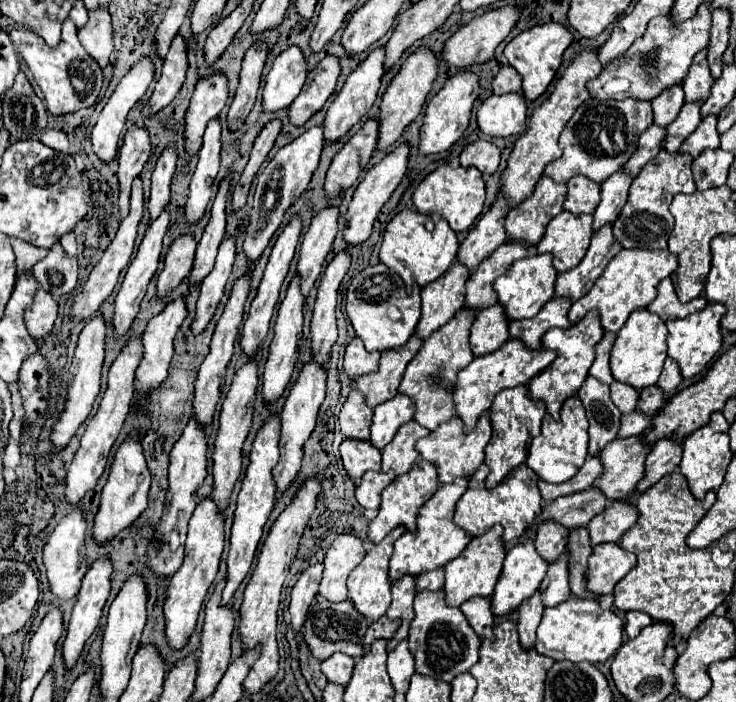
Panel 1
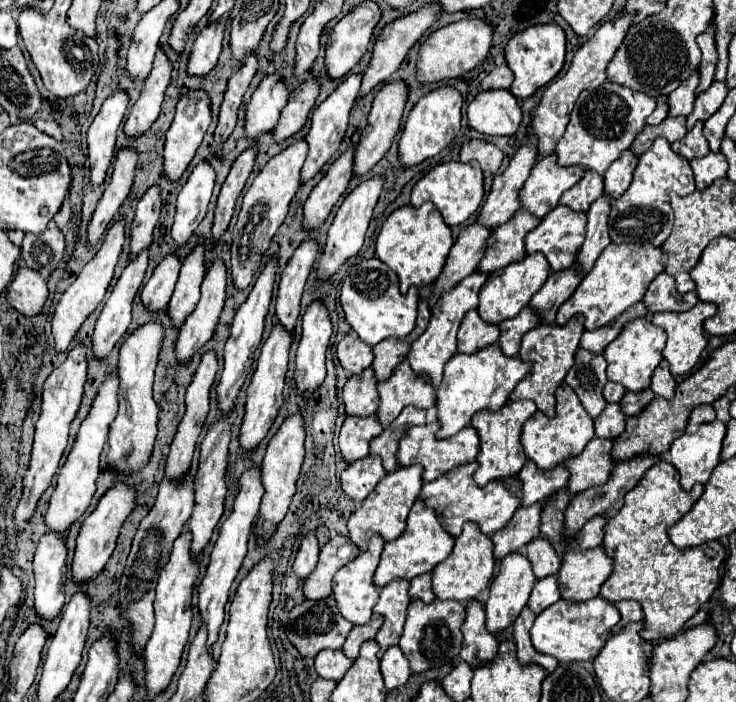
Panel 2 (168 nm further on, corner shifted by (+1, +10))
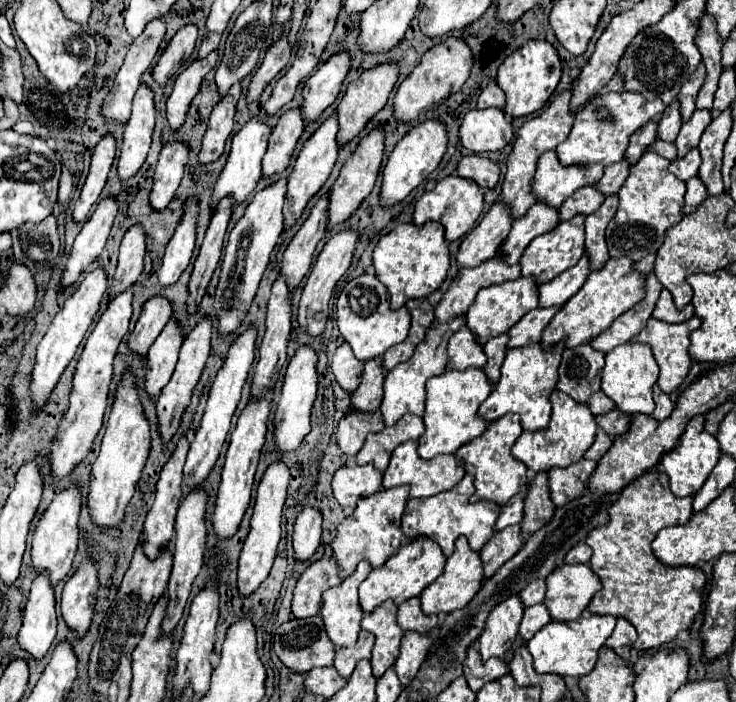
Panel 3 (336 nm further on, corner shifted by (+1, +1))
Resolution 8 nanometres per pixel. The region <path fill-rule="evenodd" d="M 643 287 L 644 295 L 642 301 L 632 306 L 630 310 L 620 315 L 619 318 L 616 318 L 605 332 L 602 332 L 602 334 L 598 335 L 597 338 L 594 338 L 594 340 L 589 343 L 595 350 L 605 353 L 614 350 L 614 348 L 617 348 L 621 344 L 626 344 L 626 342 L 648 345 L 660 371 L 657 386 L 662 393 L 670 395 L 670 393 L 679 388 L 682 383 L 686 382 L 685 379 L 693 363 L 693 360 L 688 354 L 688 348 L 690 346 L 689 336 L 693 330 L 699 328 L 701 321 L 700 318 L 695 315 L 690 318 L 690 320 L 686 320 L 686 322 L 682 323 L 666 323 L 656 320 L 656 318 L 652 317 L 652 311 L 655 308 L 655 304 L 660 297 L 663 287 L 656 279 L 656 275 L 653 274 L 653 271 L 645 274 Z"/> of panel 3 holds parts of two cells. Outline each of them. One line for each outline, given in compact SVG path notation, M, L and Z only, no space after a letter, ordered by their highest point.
M653 271L645 274L643 287L644 295L642 301L632 306L630 310L620 315L619 318L616 318L605 332L602 332L592 342L589 342L590 346L600 352L608 353L621 344L630 342L631 338L634 338L634 335L638 334L646 326L648 319L652 317L652 311L663 287L656 279Z
M695 315L690 320L682 323L666 323L651 317L648 319L646 326L638 334L634 335L634 338L631 338L630 342L639 343L639 345L648 345L651 349L651 353L660 371L657 386L662 393L670 395L682 383L686 382L685 379L693 363L693 360L688 354L688 348L690 346L689 336L693 330L699 328L700 324L700 318Z

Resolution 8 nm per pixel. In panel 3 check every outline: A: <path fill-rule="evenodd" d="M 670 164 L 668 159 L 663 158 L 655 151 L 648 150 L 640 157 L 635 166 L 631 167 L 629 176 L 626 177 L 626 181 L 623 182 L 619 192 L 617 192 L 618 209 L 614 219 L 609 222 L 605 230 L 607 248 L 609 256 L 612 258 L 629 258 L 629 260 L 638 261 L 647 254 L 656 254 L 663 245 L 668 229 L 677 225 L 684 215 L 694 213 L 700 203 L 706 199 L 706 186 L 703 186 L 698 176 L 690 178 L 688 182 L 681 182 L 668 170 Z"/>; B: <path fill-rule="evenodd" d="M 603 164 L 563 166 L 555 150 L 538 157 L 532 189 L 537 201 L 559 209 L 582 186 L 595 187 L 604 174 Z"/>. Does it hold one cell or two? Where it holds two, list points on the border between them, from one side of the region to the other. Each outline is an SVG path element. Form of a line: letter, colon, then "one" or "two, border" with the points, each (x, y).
A: two, border (685, 183), (685, 191), (682, 198), (682, 212), (684, 214)
B: one

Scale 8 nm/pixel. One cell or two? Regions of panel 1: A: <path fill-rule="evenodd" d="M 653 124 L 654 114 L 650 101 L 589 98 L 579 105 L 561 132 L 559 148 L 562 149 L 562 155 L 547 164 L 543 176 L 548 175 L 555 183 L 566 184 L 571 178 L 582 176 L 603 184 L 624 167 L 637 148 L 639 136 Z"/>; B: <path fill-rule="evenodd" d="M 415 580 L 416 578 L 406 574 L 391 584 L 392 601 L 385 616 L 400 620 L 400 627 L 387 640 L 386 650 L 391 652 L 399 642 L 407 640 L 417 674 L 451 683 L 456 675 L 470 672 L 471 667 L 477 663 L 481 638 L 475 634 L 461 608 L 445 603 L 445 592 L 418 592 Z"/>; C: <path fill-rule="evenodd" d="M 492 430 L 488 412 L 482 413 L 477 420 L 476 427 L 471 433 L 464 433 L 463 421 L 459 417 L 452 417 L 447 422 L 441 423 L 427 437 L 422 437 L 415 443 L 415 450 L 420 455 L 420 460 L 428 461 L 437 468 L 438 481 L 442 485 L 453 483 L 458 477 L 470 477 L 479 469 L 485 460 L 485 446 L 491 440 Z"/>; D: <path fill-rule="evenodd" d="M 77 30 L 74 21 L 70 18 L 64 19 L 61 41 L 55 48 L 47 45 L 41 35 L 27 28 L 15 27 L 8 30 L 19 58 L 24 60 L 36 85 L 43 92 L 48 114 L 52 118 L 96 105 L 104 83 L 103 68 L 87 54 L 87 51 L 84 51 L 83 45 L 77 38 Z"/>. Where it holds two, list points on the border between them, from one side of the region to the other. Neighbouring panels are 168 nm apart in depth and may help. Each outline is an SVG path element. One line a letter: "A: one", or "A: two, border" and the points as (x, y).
A: one
B: two, border (417, 591), (413, 600), (414, 616), (408, 626), (407, 639)
C: one
D: one

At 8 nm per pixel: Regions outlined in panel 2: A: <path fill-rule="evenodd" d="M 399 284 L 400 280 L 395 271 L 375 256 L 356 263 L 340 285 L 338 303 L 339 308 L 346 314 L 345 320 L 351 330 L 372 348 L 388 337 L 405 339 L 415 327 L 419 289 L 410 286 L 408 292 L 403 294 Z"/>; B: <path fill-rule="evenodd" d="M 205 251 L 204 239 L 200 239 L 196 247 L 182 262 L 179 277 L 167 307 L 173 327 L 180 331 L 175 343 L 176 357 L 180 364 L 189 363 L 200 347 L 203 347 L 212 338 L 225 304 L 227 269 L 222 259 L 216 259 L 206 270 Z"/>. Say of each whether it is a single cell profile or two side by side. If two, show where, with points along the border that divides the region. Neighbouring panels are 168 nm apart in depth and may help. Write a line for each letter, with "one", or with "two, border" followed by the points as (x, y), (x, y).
A: one
B: two, border (207, 270), (204, 273), (200, 286), (200, 296), (179, 328)

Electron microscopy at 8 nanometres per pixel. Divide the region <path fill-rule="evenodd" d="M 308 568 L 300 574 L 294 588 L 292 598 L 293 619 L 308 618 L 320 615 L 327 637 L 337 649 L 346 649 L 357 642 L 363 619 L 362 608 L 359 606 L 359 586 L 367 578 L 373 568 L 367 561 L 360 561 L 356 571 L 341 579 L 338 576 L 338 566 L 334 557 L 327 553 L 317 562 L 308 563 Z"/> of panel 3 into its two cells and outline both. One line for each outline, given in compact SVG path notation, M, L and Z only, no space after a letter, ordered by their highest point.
M330 553L317 562L309 562L307 566L294 588L291 603L293 619L319 615L324 592L342 583L342 579L338 576L337 563Z
M360 561L351 576L324 592L319 615L327 637L337 649L350 648L357 642L363 619L359 586L371 570L367 561Z

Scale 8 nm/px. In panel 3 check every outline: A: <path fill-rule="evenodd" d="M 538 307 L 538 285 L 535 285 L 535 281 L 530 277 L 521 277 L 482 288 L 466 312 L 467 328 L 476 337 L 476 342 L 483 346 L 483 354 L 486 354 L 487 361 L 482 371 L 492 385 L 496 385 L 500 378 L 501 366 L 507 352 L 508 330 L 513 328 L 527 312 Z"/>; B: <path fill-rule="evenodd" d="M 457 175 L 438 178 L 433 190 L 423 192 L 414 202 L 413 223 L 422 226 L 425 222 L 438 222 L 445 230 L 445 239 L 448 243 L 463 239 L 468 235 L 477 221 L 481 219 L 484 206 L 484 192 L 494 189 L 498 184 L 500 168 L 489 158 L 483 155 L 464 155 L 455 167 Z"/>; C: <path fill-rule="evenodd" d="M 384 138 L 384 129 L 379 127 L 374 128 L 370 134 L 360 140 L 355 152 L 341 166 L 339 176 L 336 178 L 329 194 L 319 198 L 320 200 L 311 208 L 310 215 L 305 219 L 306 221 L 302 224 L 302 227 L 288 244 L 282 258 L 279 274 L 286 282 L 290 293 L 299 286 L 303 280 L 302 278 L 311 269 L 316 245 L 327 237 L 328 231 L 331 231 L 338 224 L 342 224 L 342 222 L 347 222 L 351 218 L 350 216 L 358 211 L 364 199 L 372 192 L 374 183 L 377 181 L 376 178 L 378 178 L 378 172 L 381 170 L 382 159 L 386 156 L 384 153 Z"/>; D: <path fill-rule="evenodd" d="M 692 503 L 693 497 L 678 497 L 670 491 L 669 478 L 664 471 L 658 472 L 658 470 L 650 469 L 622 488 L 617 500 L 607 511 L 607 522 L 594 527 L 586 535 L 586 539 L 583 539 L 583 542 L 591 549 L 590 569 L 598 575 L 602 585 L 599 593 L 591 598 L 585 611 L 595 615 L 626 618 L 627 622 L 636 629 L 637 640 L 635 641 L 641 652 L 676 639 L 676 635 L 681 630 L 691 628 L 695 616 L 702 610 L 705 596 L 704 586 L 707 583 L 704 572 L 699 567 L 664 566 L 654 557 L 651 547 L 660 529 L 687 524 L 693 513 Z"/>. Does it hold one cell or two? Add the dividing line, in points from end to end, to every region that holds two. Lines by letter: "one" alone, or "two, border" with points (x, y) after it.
A: two, border (507, 333), (495, 335), (483, 347)
B: two, border (456, 175), (471, 179), (483, 192)
C: two, border (328, 194), (327, 213), (327, 231)
D: one

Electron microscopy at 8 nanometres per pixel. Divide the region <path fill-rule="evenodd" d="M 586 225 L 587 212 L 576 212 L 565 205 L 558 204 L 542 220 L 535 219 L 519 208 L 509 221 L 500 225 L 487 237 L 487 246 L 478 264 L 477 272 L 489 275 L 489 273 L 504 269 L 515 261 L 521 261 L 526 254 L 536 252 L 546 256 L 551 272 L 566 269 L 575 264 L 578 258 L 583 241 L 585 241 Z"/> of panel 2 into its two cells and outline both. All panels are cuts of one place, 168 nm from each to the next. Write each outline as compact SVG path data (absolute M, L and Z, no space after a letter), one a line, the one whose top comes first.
M558 204L555 209L543 217L537 227L529 231L525 237L527 254L542 253L550 264L551 272L561 271L575 264L576 258L585 241L587 212L576 212L570 207Z
M519 208L509 221L487 237L487 246L477 272L489 275L526 257L525 237L540 221Z

